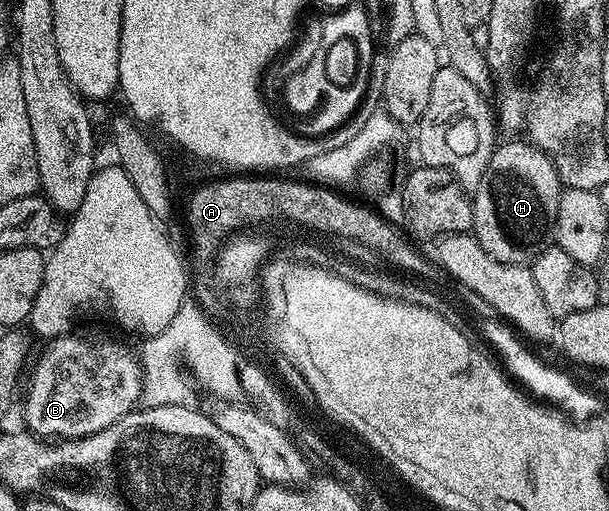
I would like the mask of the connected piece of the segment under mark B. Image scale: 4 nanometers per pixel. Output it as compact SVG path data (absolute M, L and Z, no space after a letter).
M75 334L54 336L31 371L23 419L26 430L44 441L101 433L101 429L136 410L143 398L143 368L136 352L134 355L115 339L86 339Z

